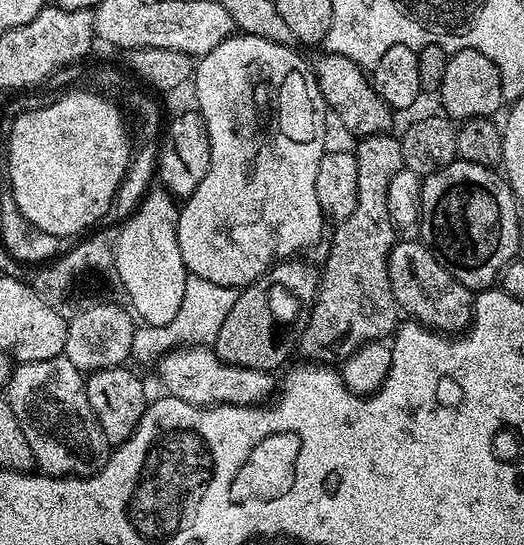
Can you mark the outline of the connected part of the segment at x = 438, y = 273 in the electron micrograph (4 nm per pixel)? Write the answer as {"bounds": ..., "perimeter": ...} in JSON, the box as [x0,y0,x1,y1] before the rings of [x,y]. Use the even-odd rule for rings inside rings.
{"bounds":[387,240,475,334],"perimeter":[[[421,240],[396,241],[387,265],[395,301],[410,319],[444,334],[457,334],[470,327],[475,297],[472,289],[453,278]]]}

